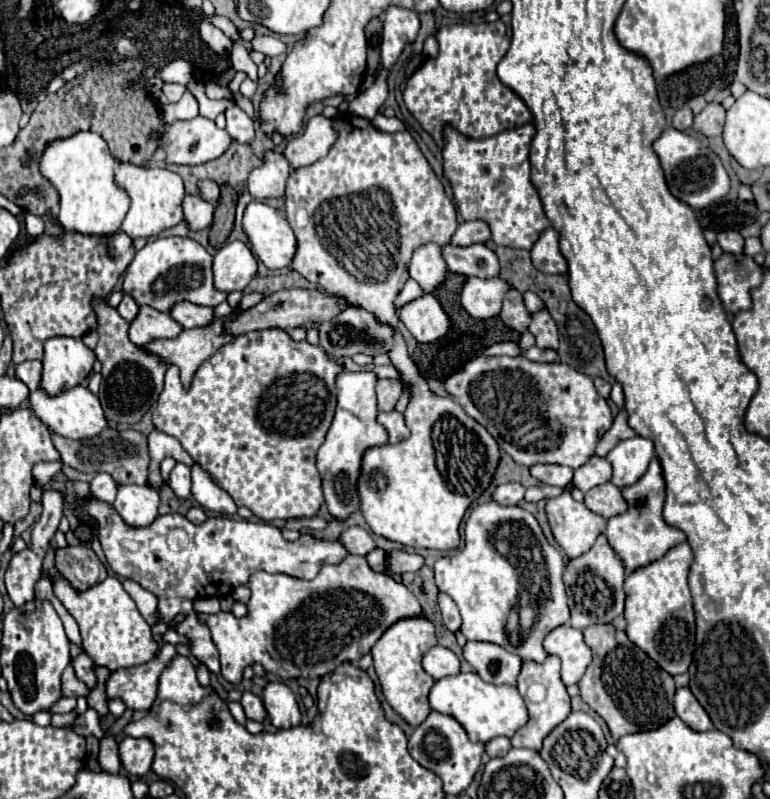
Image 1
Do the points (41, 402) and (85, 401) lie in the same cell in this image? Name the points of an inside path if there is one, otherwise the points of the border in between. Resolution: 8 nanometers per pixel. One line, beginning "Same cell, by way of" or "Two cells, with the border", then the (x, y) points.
Same cell, by way of (64, 415)

